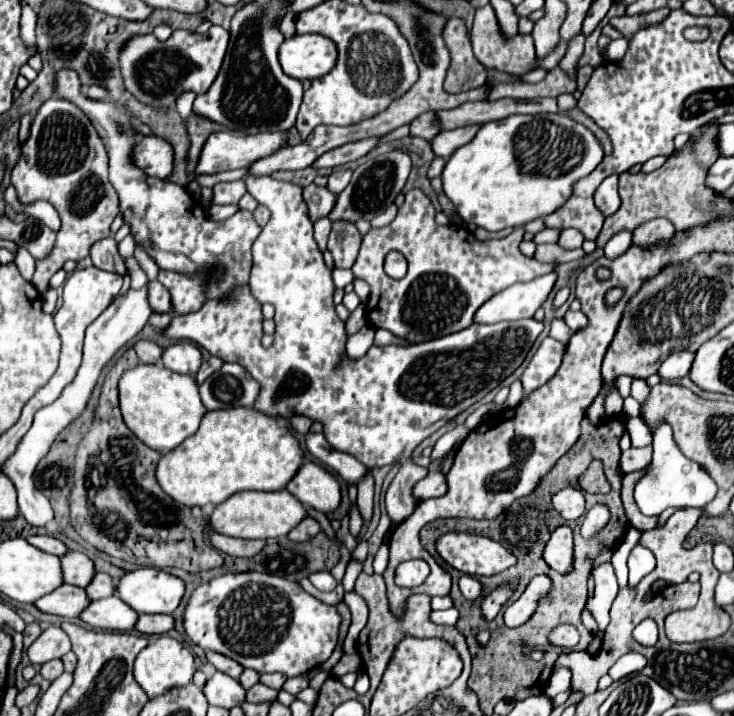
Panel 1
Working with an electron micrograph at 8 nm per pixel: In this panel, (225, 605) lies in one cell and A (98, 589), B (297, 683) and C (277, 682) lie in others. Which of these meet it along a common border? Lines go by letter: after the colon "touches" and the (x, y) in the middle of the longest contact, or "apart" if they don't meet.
A: apart
B: touches (296, 675)
C: touches (275, 672)

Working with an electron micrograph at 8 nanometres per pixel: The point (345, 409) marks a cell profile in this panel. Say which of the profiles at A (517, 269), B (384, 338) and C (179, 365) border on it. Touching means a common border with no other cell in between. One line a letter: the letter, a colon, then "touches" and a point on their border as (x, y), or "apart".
A: touches (441, 336)
B: touches (391, 344)
C: touches (190, 341)

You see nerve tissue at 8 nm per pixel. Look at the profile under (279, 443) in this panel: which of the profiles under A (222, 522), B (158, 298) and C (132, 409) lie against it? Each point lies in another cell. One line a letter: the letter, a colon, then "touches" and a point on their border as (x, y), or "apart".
A: touches (245, 490)
B: apart
C: touches (186, 438)

